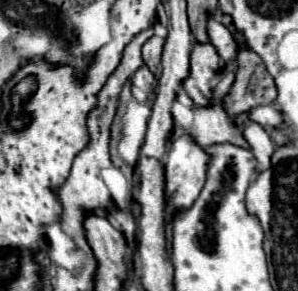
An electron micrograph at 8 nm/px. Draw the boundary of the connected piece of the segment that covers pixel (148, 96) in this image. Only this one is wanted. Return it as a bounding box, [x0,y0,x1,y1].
[130,65,156,107]

